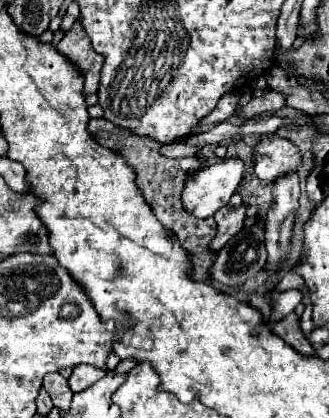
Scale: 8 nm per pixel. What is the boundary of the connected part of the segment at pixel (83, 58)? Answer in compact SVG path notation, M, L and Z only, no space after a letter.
M81 17L63 35L57 49L63 55L67 55L85 73L85 89L83 89L85 95L97 93L97 89L99 89L99 71L103 67L103 55L97 53L91 47L89 35L85 35L85 29L83 29L83 19Z

